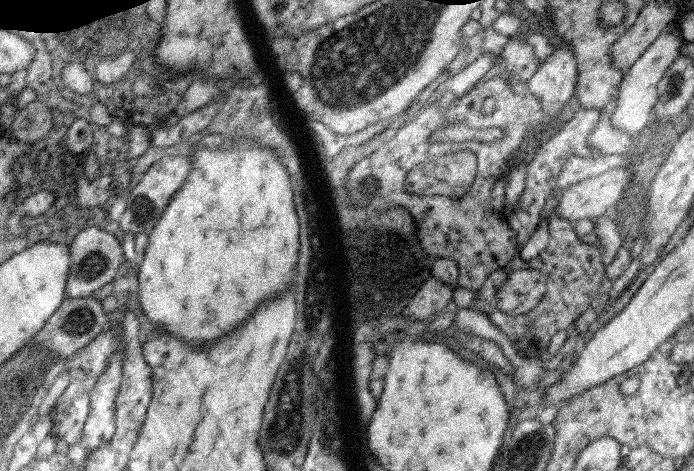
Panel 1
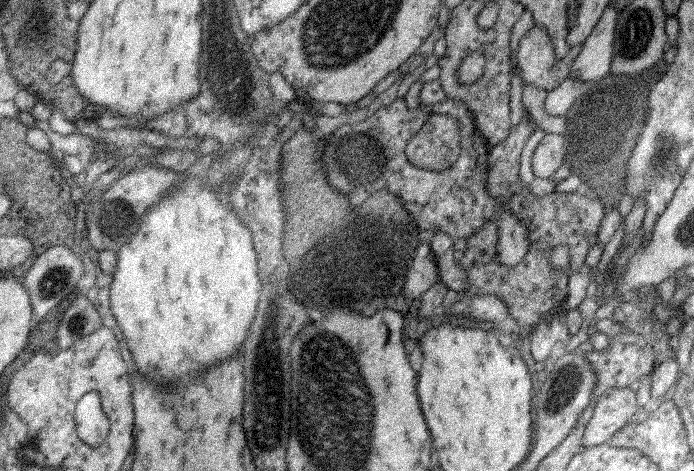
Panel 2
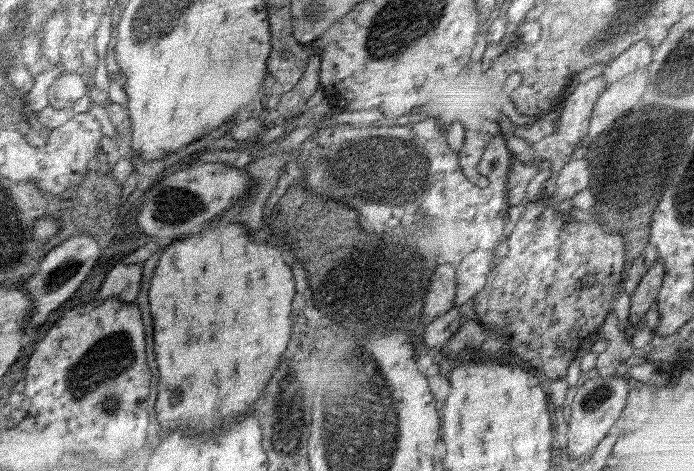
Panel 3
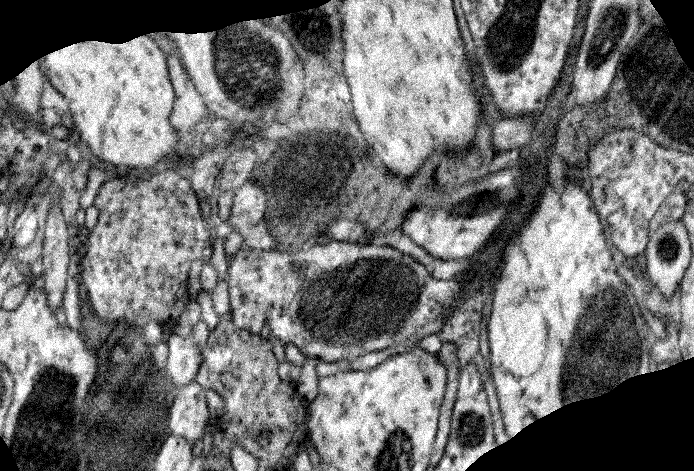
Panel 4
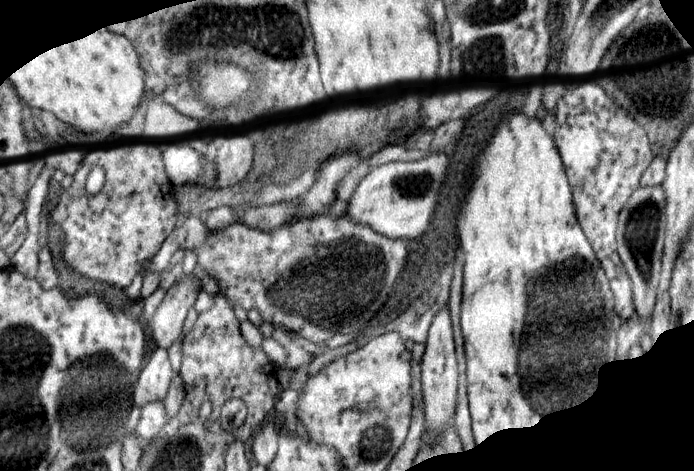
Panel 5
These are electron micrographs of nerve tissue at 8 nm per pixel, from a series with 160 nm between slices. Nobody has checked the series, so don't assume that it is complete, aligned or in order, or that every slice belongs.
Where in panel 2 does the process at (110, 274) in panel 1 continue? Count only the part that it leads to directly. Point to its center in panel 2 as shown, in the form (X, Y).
(57, 272)

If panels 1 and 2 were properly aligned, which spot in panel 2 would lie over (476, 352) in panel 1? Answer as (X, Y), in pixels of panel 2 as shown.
(486, 309)

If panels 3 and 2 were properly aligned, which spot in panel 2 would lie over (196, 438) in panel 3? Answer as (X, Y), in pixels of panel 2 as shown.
(181, 451)

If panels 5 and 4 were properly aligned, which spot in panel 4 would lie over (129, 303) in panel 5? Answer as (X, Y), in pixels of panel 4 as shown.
(160, 329)

